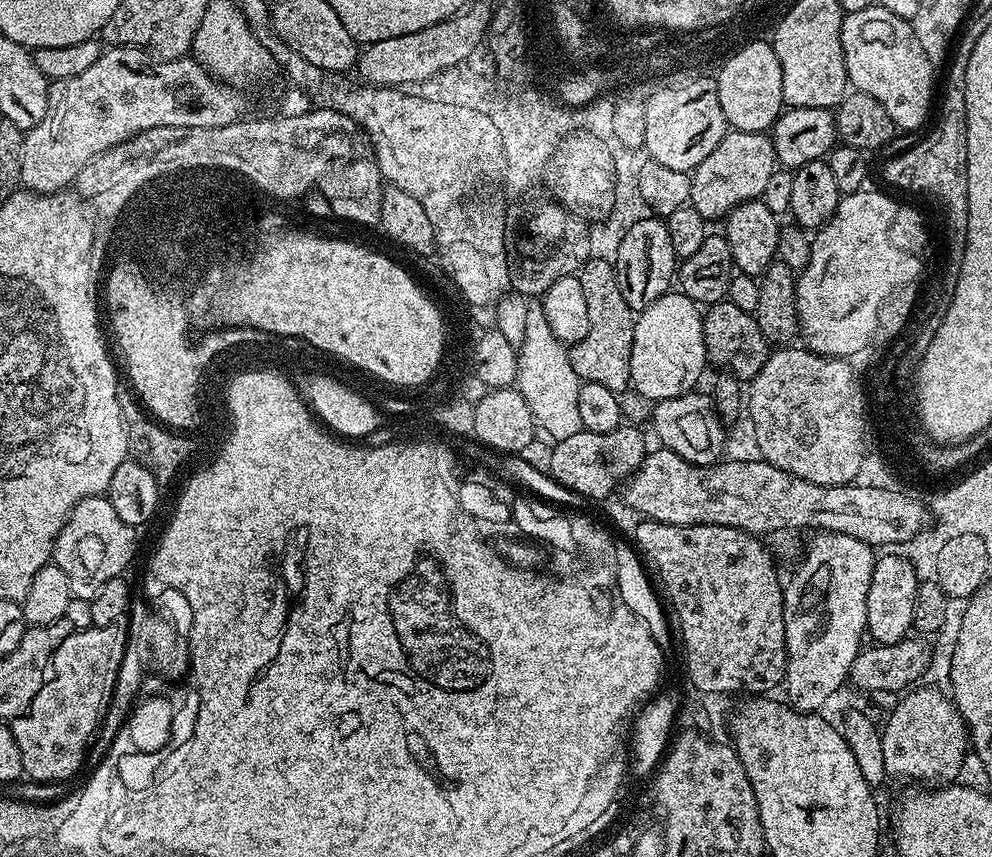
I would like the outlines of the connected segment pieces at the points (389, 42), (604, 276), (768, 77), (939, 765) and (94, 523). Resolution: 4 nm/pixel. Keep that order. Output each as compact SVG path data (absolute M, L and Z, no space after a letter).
M480 5L479 8L472 9L469 16L449 21L447 25L440 24L437 28L423 32L423 35L402 35L367 45L358 56L358 69L360 68L360 76L364 79L361 81L372 86L400 86L405 80L420 79L430 72L436 72L437 68L452 64L452 61L465 56L472 45L476 44L483 31L486 8L487 6Z
M592 263L584 269L584 293L588 300L588 311L591 313L592 331L587 338L568 348L570 366L582 373L585 381L593 380L598 386L606 386L606 390L617 394L623 393L623 388L629 387L632 375L630 374L630 350L634 346L632 337L632 323L629 319L628 308L620 299L616 290L612 272L607 264Z
M764 44L744 48L741 56L722 66L720 97L722 110L735 131L768 132L786 107L782 94L782 66L778 66L778 56L772 56Z
M916 686L905 691L892 708L880 733L885 770L893 780L925 780L925 785L949 785L959 781L964 755L970 752L968 726L953 701L936 688Z
M91 496L75 507L55 540L52 559L66 574L73 597L91 600L110 578L126 572L136 554L136 532L133 525L122 522L106 496Z

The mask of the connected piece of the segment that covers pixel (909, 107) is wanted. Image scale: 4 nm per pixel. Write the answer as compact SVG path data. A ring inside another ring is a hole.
M879 2L870 5L866 10L847 13L842 22L842 54L847 83L855 91L870 94L870 98L882 102L882 107L886 114L890 114L897 129L904 131L905 128L912 132L923 126L928 118L928 110L934 104L928 96L928 89L934 81L934 66L926 58L926 52L922 50L920 40L915 37L915 30L909 21L898 18L898 14L890 14L890 10L883 8Z

